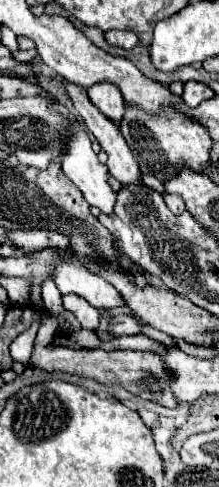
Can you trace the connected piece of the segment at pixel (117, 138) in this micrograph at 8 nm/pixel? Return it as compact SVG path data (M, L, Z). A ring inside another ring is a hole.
M63 80L65 92L69 94L79 118L85 122L89 132L97 138L101 148L107 152L107 168L109 172L121 182L121 184L139 184L141 182L141 170L135 162L125 138L119 132L119 126L115 126L105 114L101 114L93 102L87 98L87 88L75 86L73 82Z

